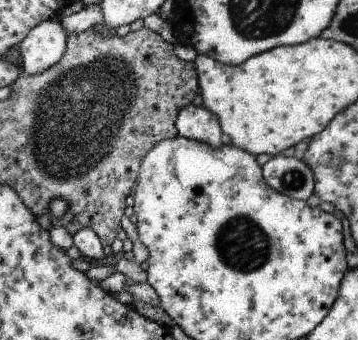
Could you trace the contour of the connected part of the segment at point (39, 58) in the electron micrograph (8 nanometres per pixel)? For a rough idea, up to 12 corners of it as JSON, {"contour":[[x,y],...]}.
{"contour":[[60,20],[42,21],[18,44],[28,75],[65,53]]}

